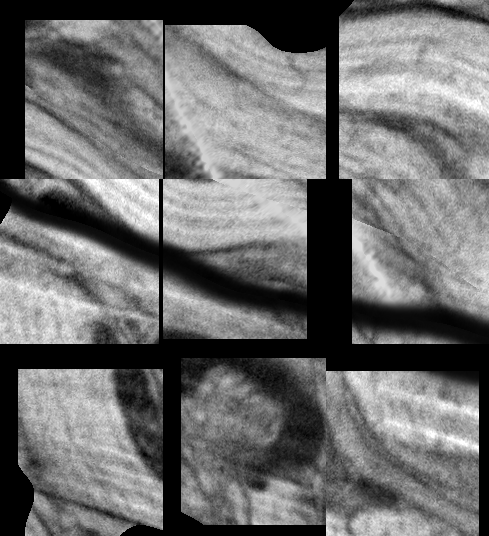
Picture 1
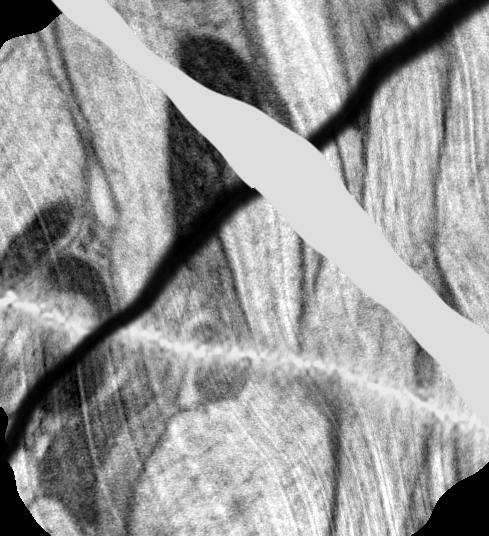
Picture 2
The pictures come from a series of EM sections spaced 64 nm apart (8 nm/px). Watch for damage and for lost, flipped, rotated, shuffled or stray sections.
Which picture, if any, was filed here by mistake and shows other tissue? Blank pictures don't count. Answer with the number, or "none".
none

